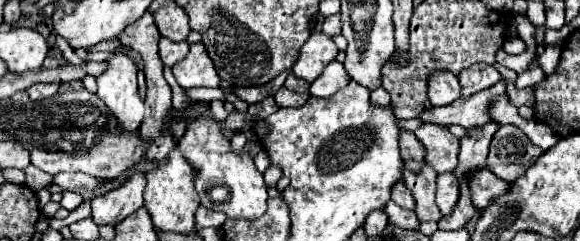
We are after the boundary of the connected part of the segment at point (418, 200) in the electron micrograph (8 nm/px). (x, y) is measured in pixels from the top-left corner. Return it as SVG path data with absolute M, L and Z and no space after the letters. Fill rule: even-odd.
M425 165L419 173L411 173L407 167L403 167L403 181L407 189L415 197L415 213L419 221L439 221L441 213L435 205L435 179L437 173L431 169L431 165Z

